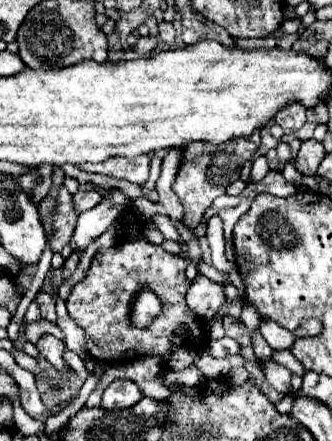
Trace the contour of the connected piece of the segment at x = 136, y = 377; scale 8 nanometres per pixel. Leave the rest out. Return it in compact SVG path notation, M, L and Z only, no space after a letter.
M158 356L142 357L117 364L109 364L105 367L101 381L89 395L85 407L94 408L101 404L102 394L115 379L129 379L142 391L143 396L150 396L156 400L162 400L176 392L175 389L162 387L156 380L156 376L162 370L162 360Z

